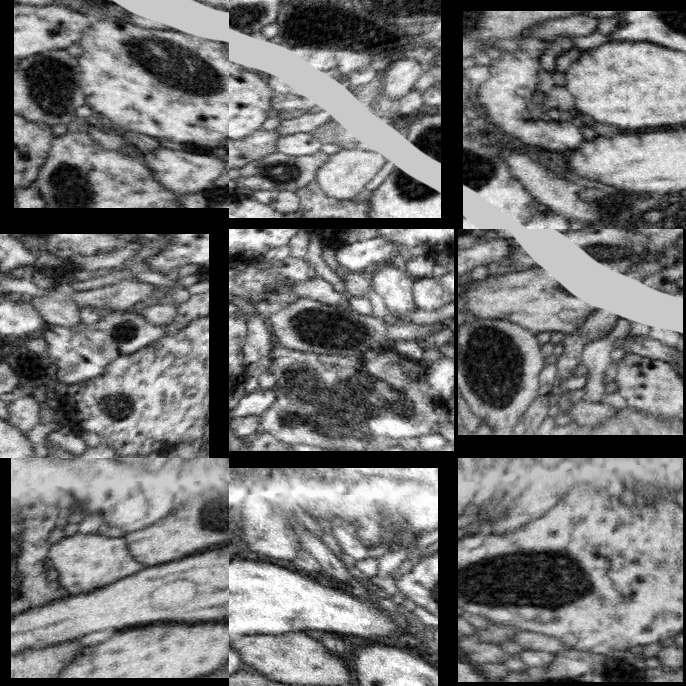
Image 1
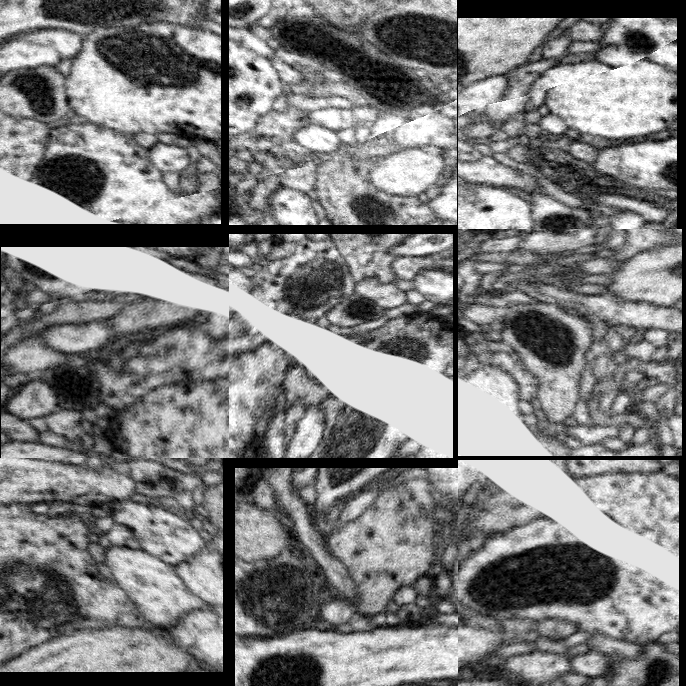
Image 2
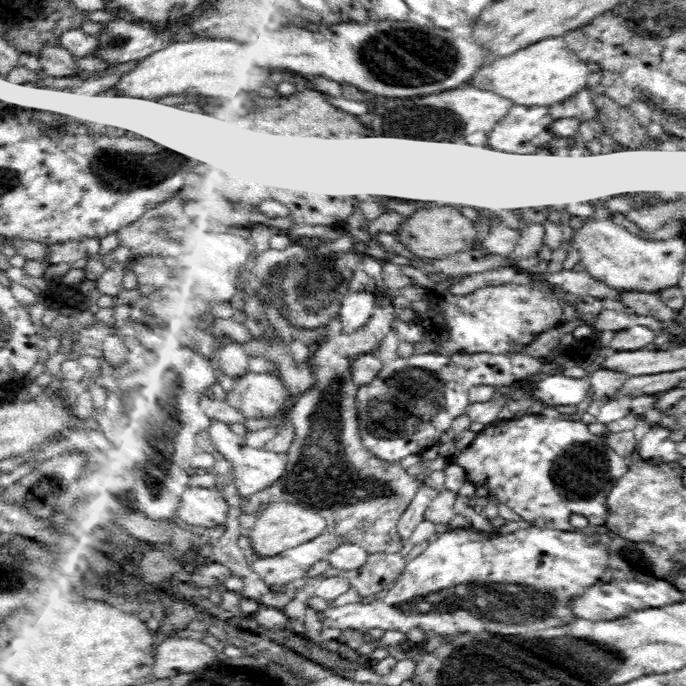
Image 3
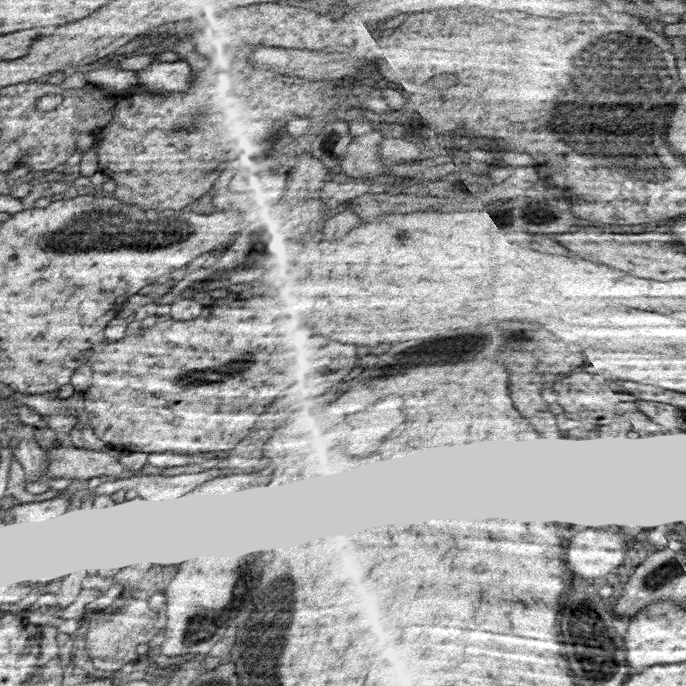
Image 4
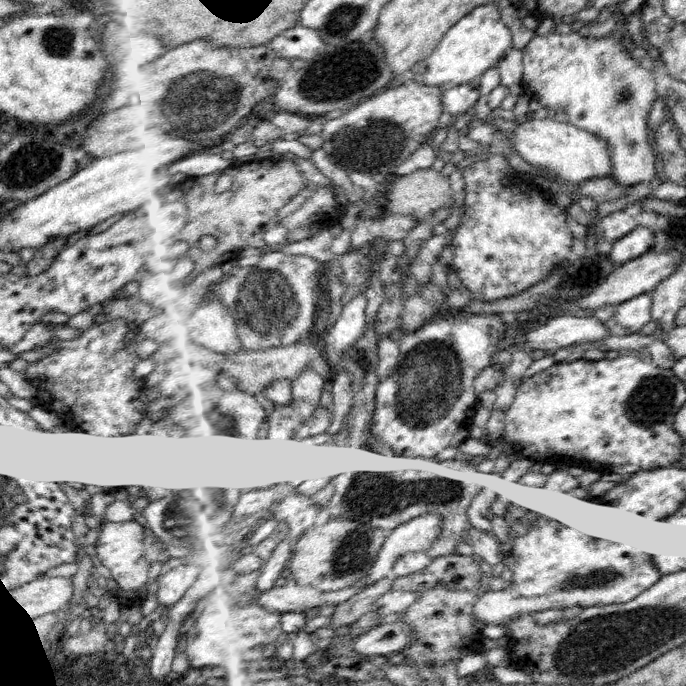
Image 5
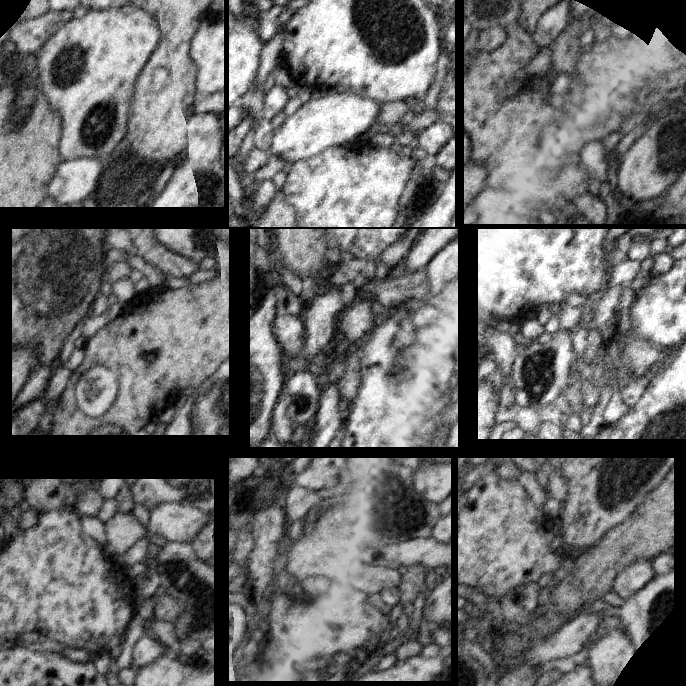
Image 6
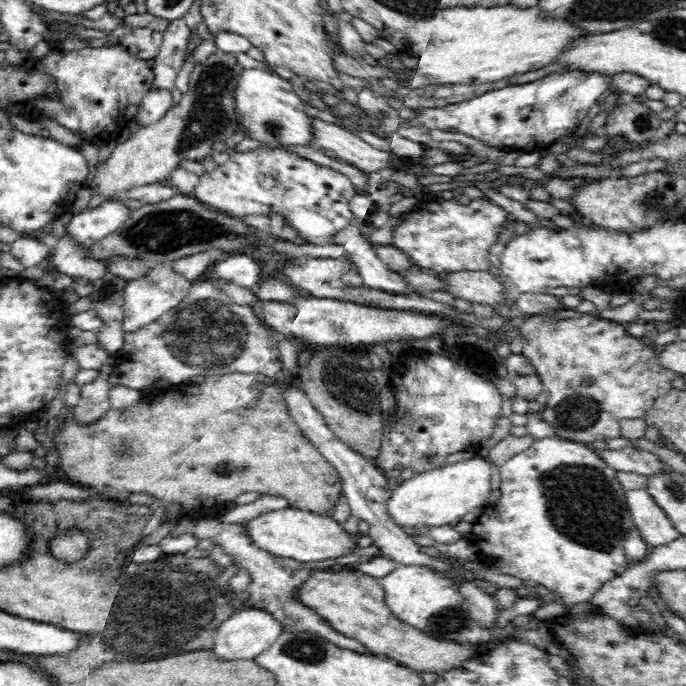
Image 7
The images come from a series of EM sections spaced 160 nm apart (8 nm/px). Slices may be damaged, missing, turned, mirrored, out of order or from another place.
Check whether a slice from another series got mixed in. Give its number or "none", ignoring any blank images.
4

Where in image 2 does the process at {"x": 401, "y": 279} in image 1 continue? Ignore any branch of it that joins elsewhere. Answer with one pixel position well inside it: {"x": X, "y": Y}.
{"x": 436, "y": 284}

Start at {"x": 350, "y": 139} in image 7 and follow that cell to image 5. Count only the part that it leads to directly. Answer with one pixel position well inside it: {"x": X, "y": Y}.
{"x": 418, "y": 534}

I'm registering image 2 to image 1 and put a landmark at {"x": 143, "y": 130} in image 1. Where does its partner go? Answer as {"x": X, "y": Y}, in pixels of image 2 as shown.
{"x": 123, "y": 123}

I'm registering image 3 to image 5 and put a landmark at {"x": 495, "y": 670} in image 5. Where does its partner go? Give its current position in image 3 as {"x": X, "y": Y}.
{"x": 372, "y": 670}

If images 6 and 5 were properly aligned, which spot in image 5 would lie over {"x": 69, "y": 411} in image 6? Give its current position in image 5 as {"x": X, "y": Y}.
{"x": 144, "y": 252}

